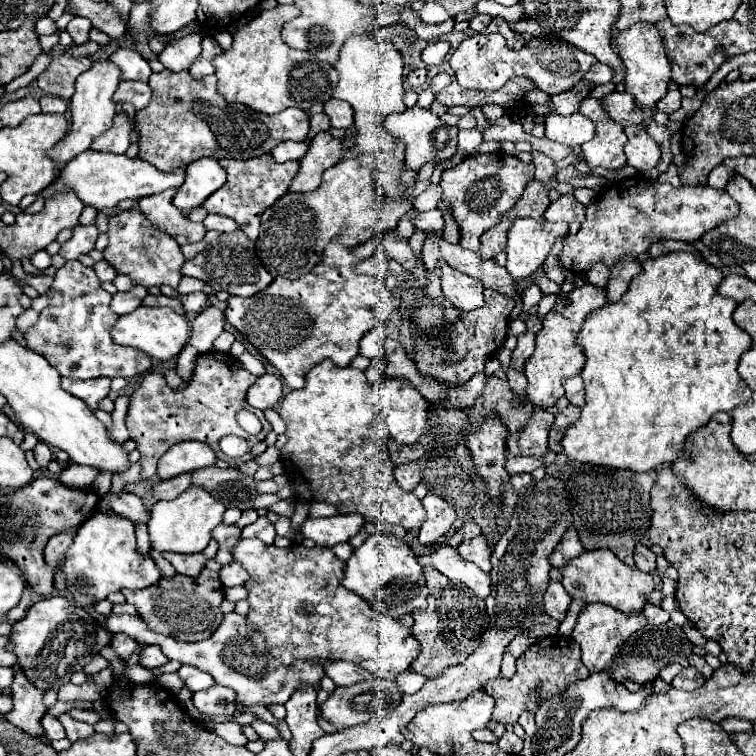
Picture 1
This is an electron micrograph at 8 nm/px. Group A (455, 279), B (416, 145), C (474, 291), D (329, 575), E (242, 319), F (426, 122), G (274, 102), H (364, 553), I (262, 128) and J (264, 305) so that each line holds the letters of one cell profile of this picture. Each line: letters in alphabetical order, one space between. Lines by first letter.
A C
B F
D
E J
G
H
I

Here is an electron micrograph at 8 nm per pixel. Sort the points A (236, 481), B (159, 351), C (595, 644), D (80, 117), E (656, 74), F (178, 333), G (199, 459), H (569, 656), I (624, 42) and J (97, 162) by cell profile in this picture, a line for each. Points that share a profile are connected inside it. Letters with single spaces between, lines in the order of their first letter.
A
B F
C
D
E I
G
H
J

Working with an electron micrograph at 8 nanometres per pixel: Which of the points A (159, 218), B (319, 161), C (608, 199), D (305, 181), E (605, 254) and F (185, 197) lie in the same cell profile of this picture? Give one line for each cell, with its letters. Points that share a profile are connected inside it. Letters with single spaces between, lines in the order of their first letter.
A
B D
C E
F

